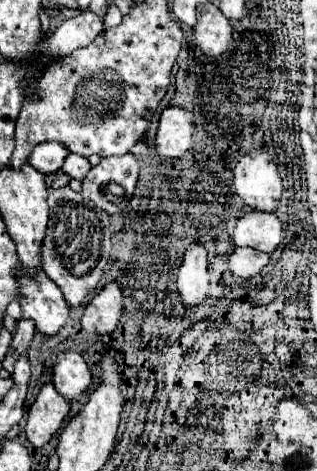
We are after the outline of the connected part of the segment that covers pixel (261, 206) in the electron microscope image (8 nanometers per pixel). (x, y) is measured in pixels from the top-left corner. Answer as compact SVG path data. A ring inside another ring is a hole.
M264 147L240 157L232 173L236 193L248 207L264 213L274 213L278 209L282 197L282 179L276 163L270 161Z

